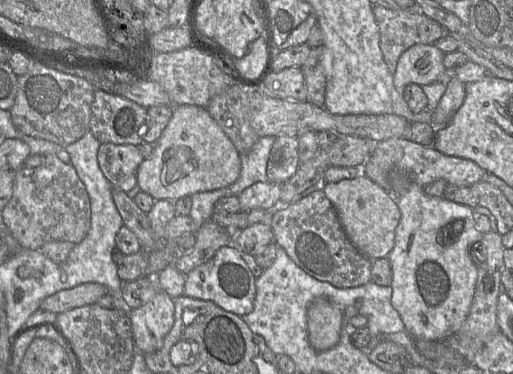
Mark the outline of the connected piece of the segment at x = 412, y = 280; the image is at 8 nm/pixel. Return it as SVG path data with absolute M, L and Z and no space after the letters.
M410 184L396 195L401 219L395 230L395 245L388 259L392 268L391 304L399 313L405 330L426 341L437 341L457 332L467 319L476 290L478 266L471 255L474 244L480 243L483 233L475 227L474 209L443 197L432 197L418 184Z

